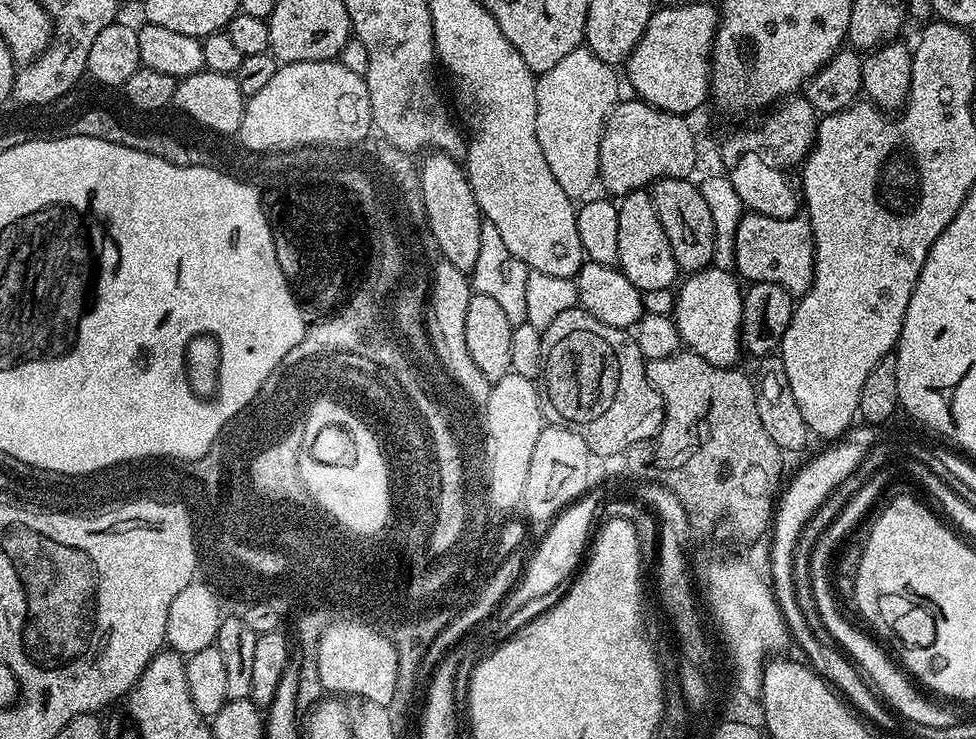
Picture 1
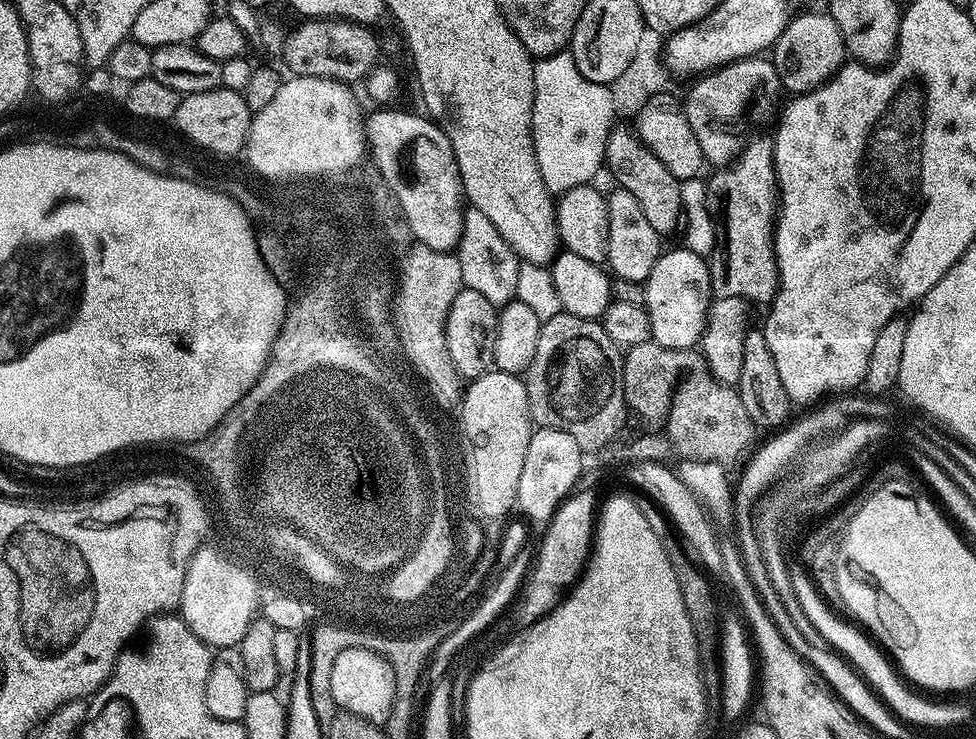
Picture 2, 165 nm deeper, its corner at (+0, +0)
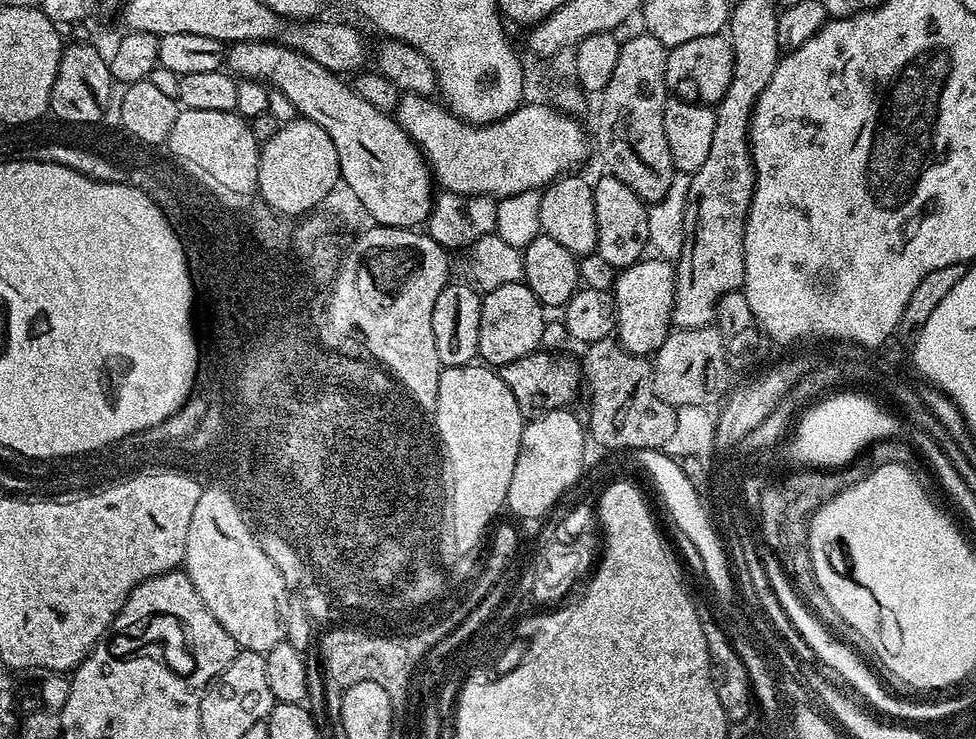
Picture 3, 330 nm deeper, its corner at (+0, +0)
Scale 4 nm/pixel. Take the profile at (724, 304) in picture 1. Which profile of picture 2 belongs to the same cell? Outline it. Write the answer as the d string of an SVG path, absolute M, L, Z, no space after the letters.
M683 246L661 251L654 270L644 279L643 308L648 312L651 339L658 346L667 348L696 348L704 323L708 317L708 305L712 291L712 279L708 273L709 261Z

